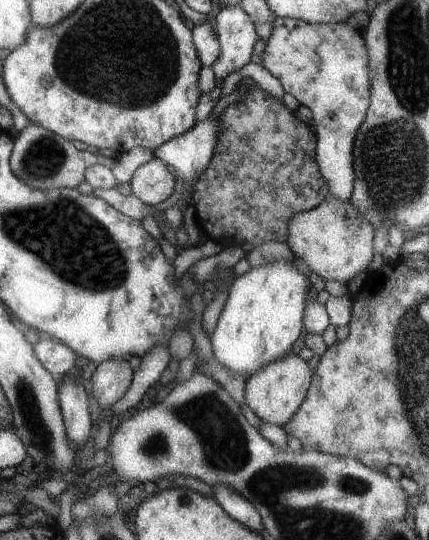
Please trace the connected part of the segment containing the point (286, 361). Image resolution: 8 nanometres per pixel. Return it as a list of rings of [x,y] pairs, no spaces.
[[[287,352],[277,360],[252,372],[244,381],[244,402],[259,418],[275,426],[282,424],[297,410],[310,385],[311,371],[307,361]]]

